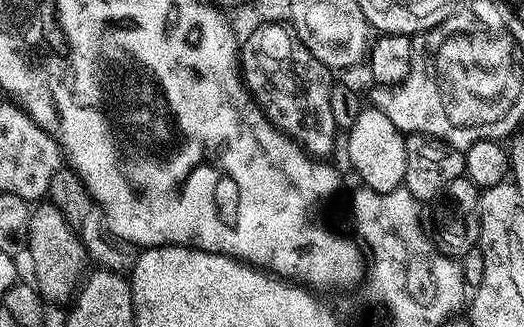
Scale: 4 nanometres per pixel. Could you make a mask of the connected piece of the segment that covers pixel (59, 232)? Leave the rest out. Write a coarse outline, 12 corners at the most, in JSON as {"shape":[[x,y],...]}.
{"shape":[[51,202],[32,208],[26,256],[49,305],[85,275],[77,229]]}

